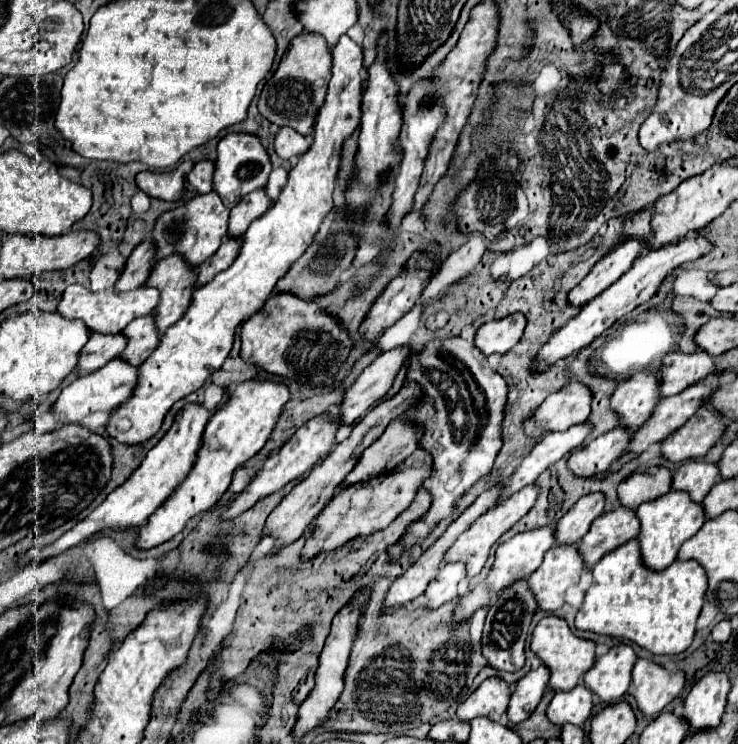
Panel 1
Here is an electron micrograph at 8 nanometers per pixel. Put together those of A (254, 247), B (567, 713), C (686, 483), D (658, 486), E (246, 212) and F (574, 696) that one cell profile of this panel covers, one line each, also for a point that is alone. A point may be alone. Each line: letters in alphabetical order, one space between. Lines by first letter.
A
B F
C
D
E

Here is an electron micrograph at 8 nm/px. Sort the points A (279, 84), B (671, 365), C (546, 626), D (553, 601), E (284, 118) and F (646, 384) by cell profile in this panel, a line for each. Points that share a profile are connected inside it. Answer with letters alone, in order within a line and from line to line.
A E
B
C
D
F

